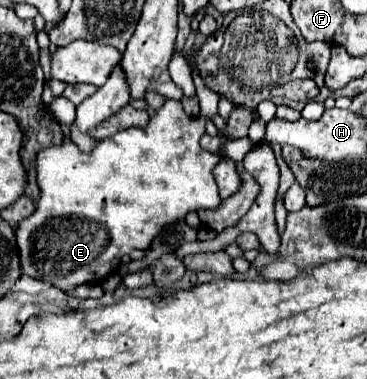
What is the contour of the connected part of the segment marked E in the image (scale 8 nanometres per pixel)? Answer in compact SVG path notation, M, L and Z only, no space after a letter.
M165 99L147 127L129 127L111 139L101 139L91 153L81 153L71 139L65 139L61 147L41 149L37 155L41 199L35 213L17 227L23 275L49 281L63 291L71 291L83 283L99 283L109 271L117 269L123 255L135 249L149 249L167 225L185 219L191 211L215 211L221 199L213 179L213 167L221 157L199 145L205 123L205 117L187 117L181 101Z

